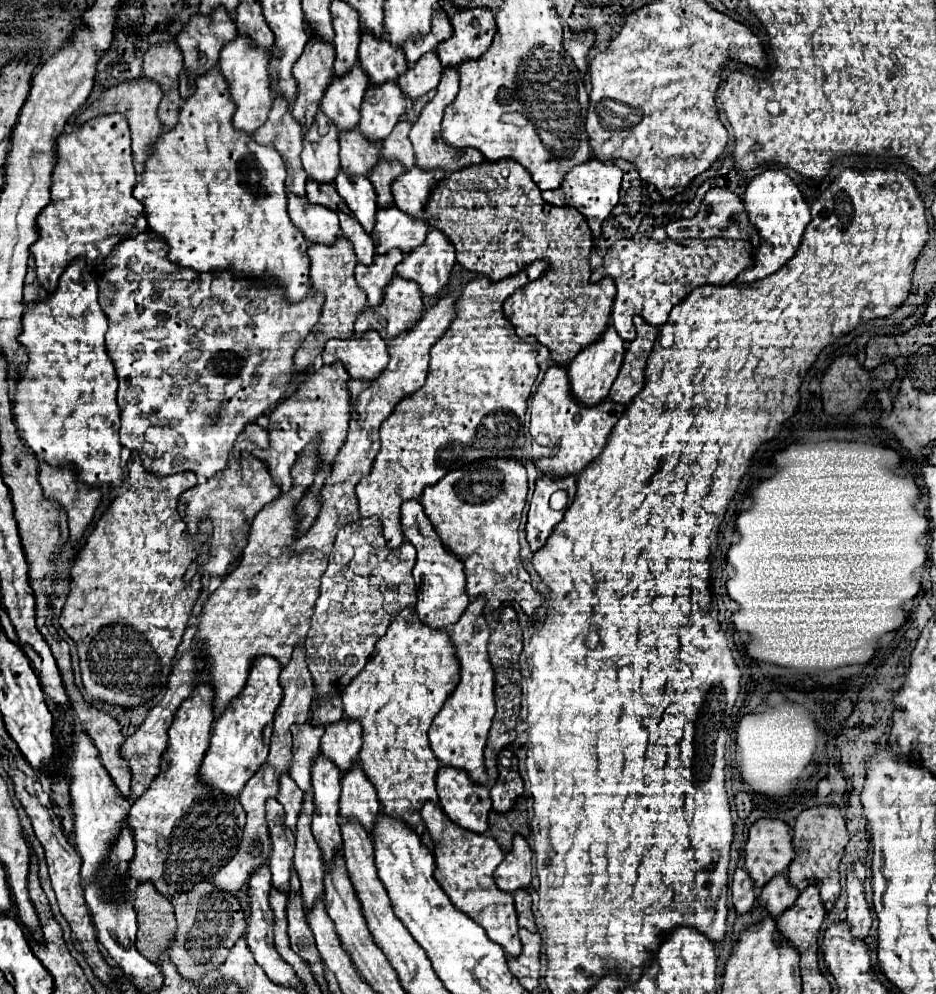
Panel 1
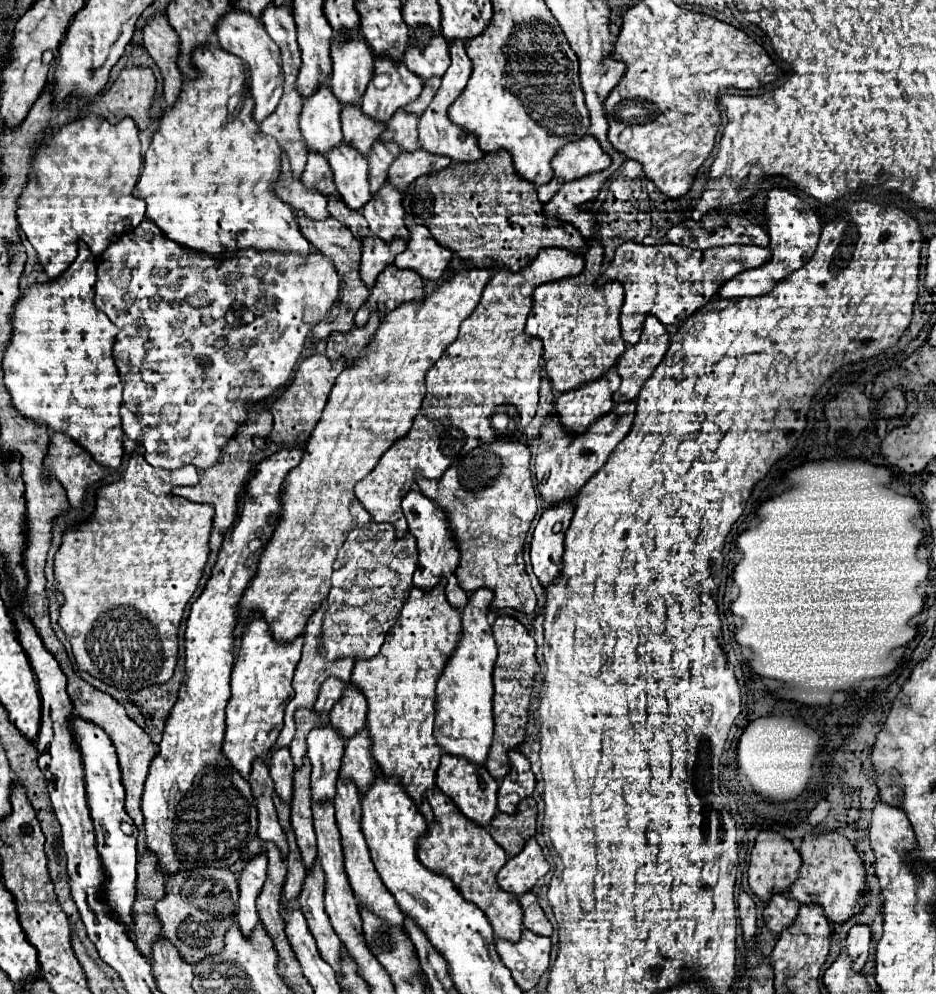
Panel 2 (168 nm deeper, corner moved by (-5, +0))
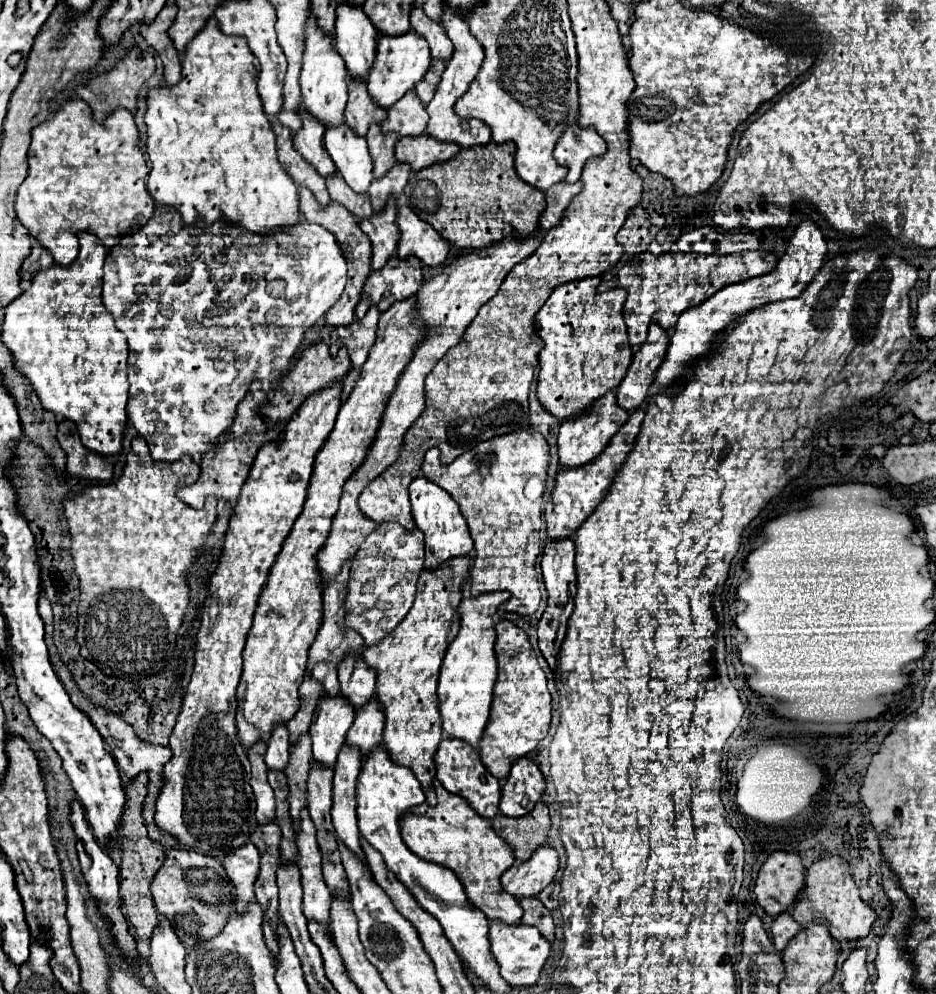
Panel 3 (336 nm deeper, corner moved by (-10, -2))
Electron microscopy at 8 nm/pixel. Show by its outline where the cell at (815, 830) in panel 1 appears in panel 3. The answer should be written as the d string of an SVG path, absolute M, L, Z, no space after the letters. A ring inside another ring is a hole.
M823 857L805 873L805 893L793 907L793 919L801 927L823 923L829 927L831 937L837 941L857 941L869 935L877 915L869 905L861 901L859 889L851 879L849 863L841 861L841 857Z

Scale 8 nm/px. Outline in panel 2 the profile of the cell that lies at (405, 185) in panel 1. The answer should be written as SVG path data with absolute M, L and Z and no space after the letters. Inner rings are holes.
M422 149L414 151L414 153L400 153L400 157L390 167L388 181L392 187L404 191L406 187L410 187L410 183L414 183L414 179L418 179L418 175L438 173L438 171L446 169L448 165L450 165L450 161L446 157L428 155Z

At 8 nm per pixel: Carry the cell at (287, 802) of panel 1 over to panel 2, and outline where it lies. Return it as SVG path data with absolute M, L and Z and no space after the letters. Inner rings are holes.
M278 749L272 753L272 763L270 763L270 775L276 783L276 793L282 803L290 805L292 793L294 793L294 763L290 759L290 751Z

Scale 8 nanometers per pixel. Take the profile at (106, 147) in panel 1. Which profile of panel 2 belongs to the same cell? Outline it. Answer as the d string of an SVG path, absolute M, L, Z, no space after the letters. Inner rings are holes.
M98 115L74 123L56 125L52 137L36 151L30 181L18 199L18 223L50 279L70 267L78 253L82 233L94 255L100 255L128 227L138 227L146 215L146 203L132 195L140 177L140 139L134 119L116 125ZM126 219L126 227L120 223ZM100 221L100 225L98 225Z

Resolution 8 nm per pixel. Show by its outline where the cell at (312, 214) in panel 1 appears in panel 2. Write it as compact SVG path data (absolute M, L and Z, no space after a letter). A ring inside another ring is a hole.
M282 155L282 173L276 185L276 195L288 203L296 213L304 213L308 219L328 219L330 213L326 209L328 201L320 191L304 187L300 181L292 177L290 163L286 155Z

